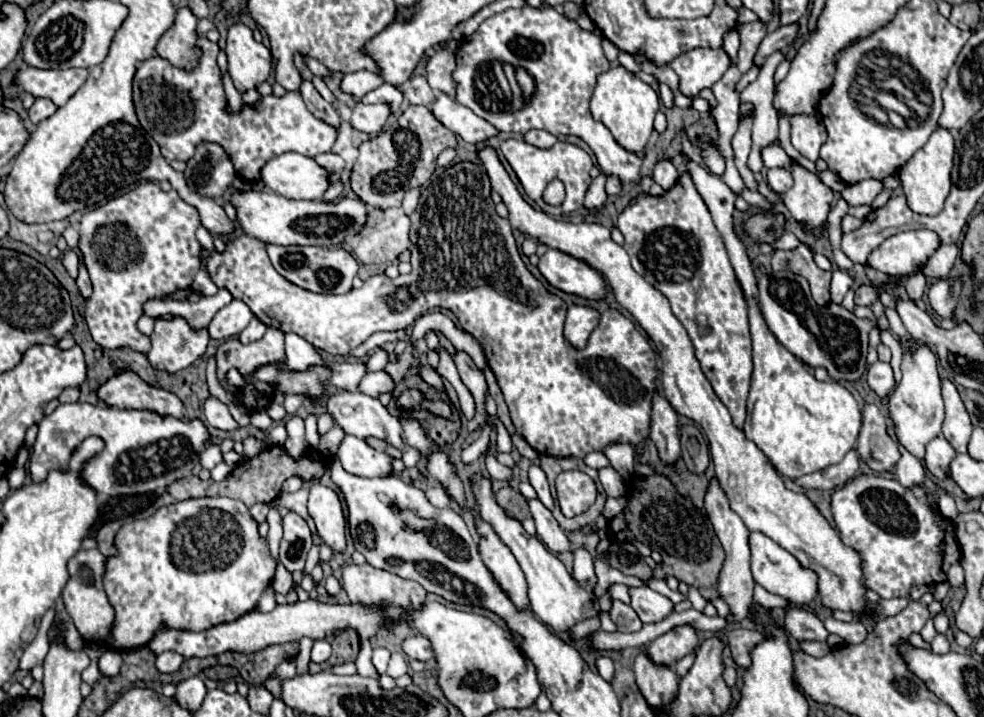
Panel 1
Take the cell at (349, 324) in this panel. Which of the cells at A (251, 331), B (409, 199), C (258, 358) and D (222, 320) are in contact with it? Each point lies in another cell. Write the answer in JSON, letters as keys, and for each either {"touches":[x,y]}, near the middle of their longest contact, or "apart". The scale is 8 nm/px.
{"A":{"touches":[260,320]},"B":{"touches":[417,203]},"C":{"touches":[276,327]},"D":{"touches":[246,305]}}

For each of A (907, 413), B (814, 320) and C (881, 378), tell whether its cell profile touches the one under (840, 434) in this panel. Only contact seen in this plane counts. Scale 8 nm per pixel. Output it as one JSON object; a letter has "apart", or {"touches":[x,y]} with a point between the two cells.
{"A":"apart","B":{"touches":[772,331]},"C":"apart"}

